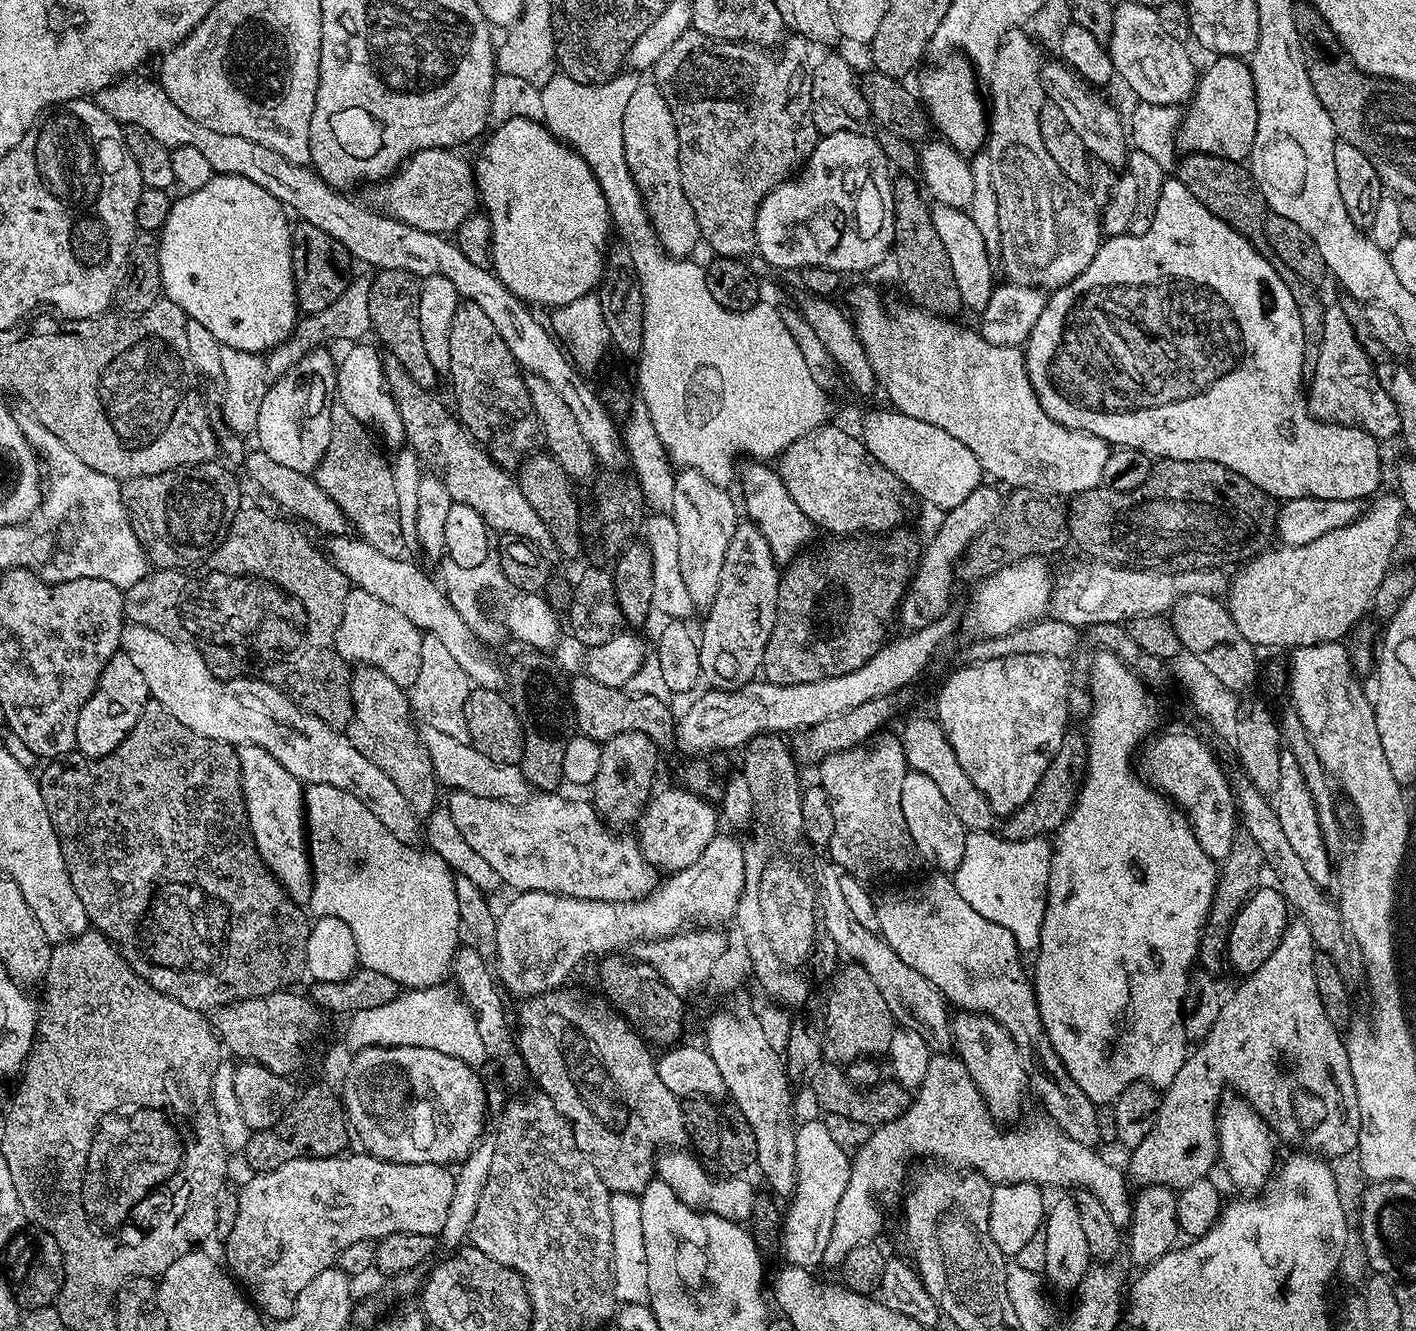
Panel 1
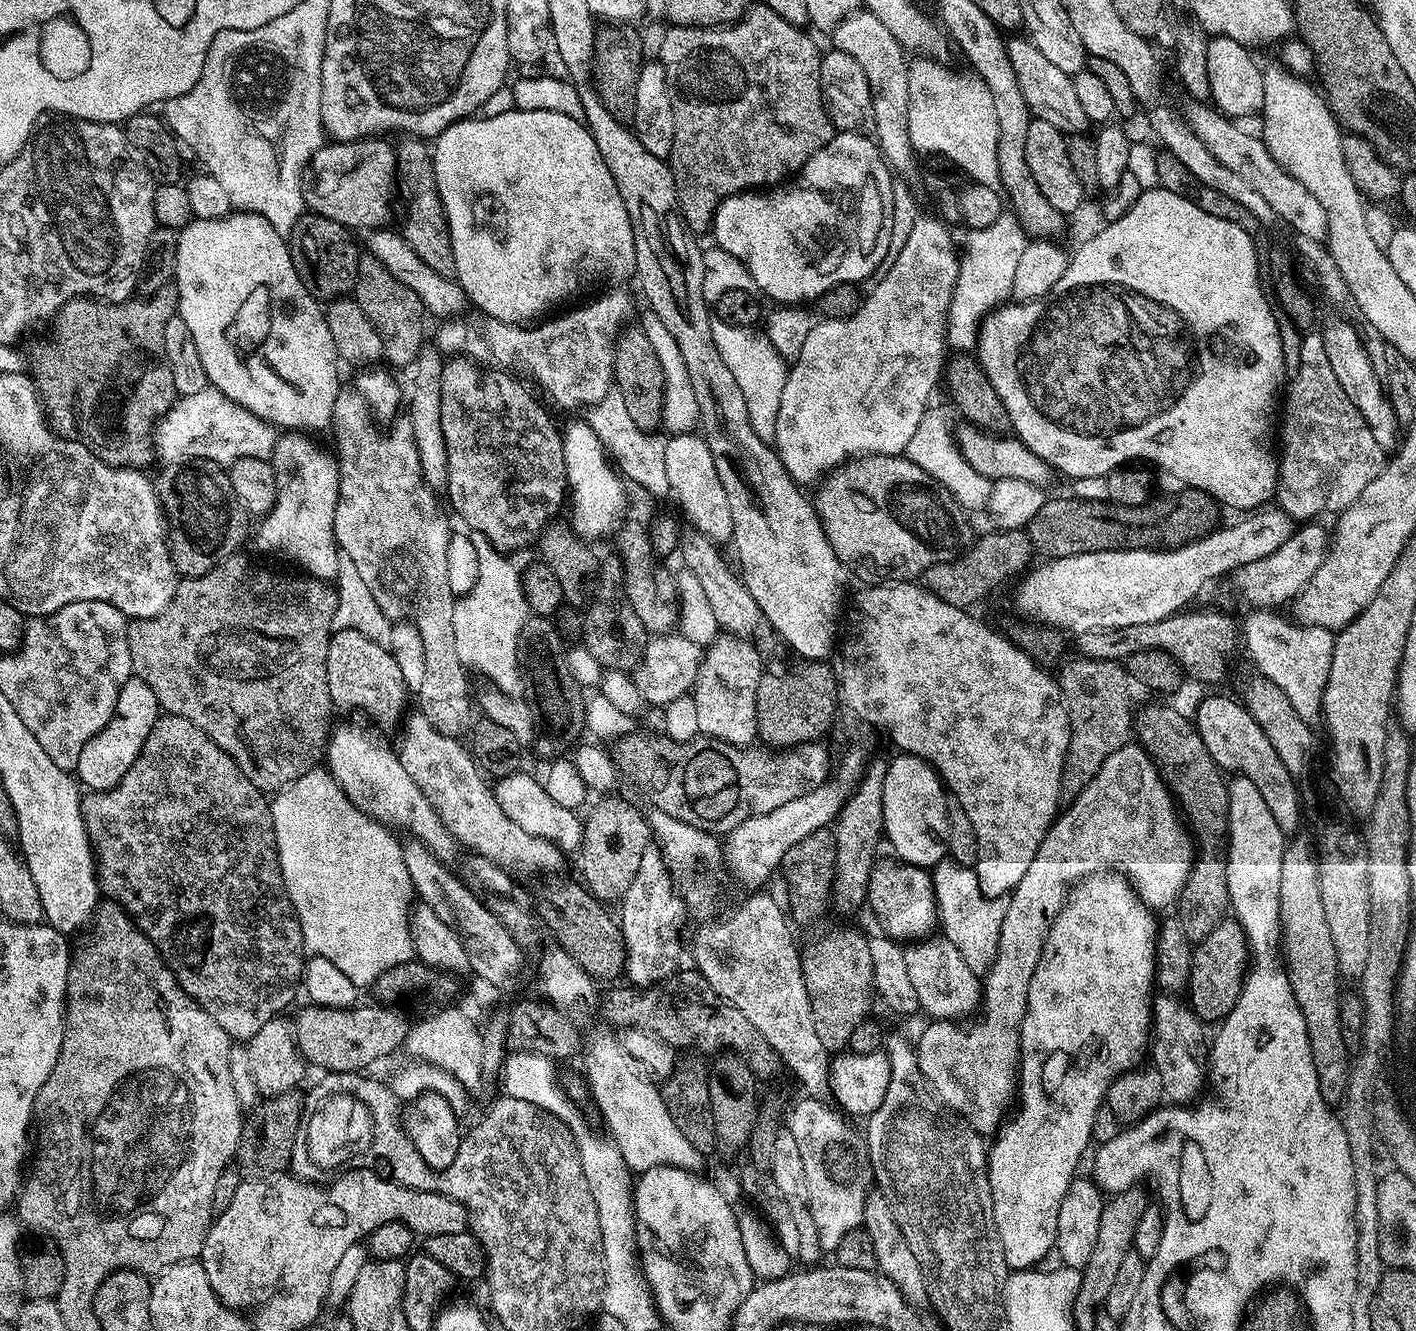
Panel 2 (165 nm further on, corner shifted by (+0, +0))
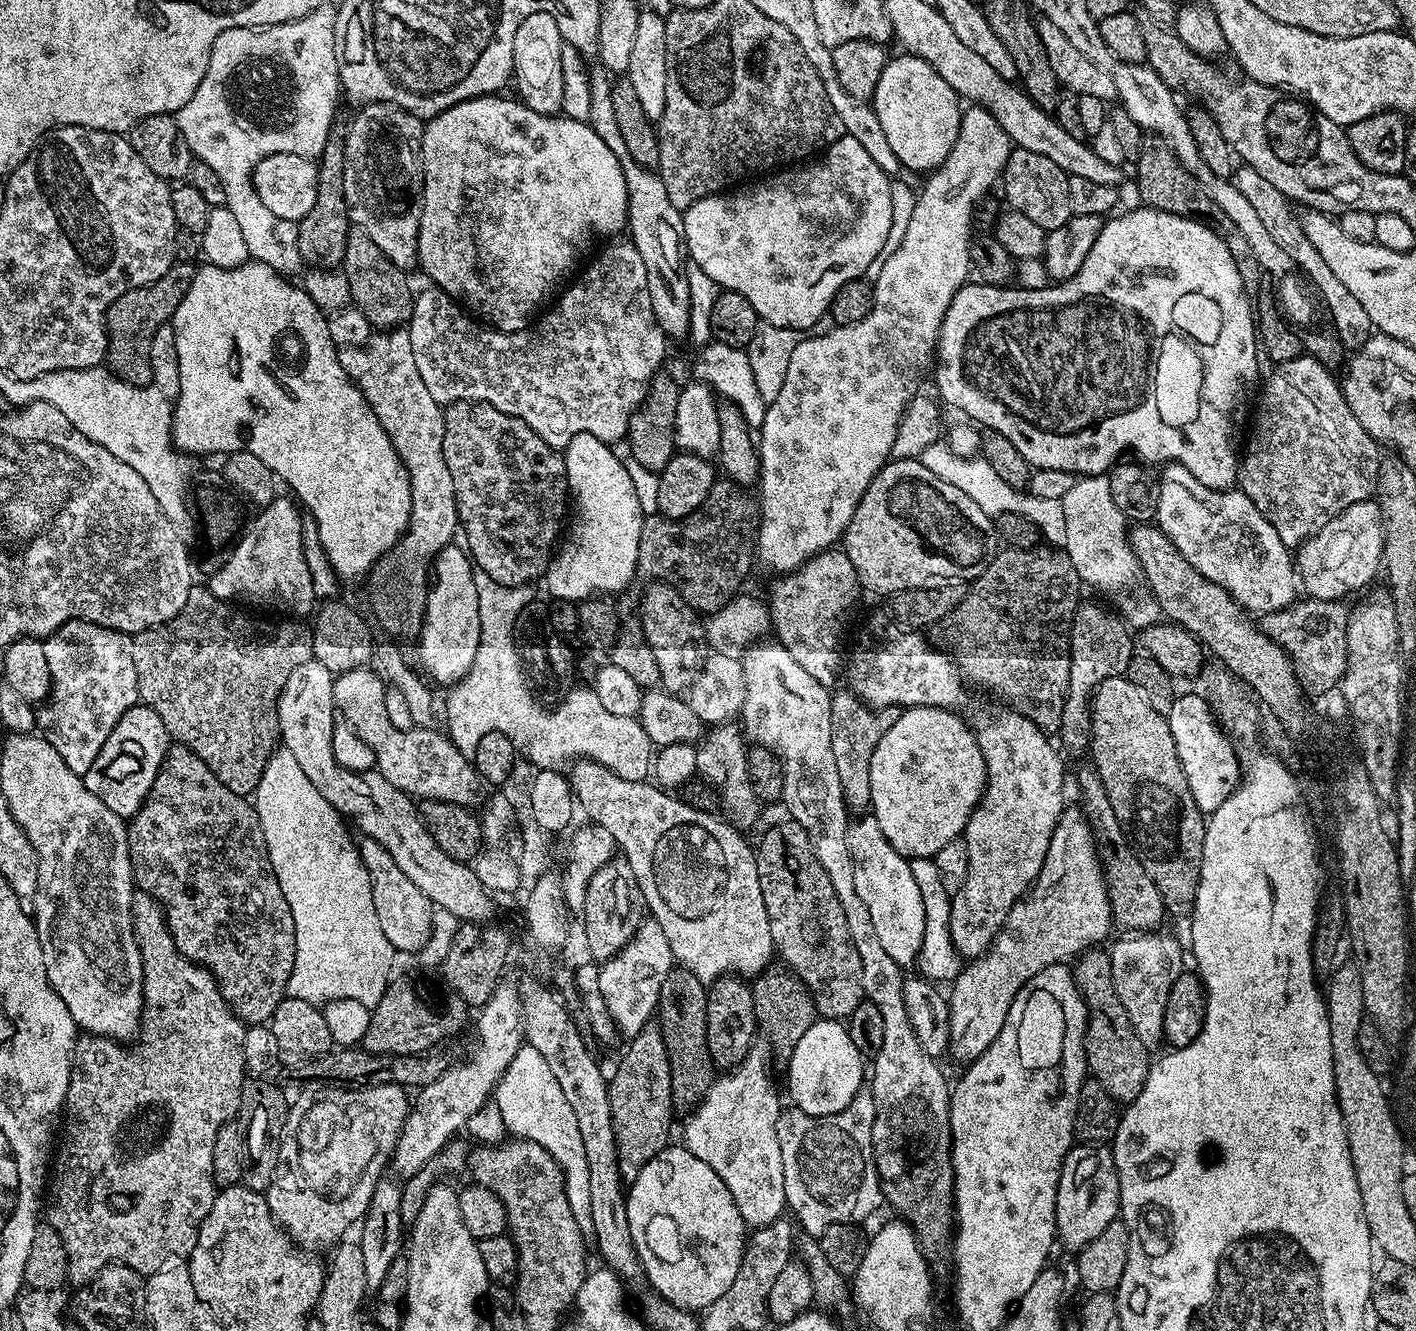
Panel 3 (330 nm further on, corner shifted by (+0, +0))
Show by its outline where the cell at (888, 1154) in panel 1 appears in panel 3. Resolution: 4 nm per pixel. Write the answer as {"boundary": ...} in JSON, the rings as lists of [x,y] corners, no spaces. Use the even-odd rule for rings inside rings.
{"boundary":[[[1069,807],[1061,815],[1060,821],[1056,823],[1056,829],[1050,838],[1050,846],[1046,850],[1046,858],[1042,862],[1042,870],[1038,874],[1036,881],[1032,883],[1032,887],[1028,889],[1024,899],[1018,901],[1010,910],[1010,914],[1002,926],[1002,930],[994,938],[992,945],[984,951],[983,956],[977,956],[971,962],[965,963],[956,978],[951,981],[952,994],[950,993],[947,997],[949,1006],[949,1049],[950,1056],[953,1056],[956,1060],[964,1060],[963,1062],[977,1060],[988,1049],[990,1042],[994,1042],[994,1038],[998,1038],[998,1030],[1002,1030],[1002,1022],[1006,1022],[1008,1011],[1014,1002],[1014,998],[1022,990],[1022,986],[1026,986],[1026,982],[1030,982],[1030,978],[1034,978],[1034,974],[1038,974],[1055,964],[1067,961],[1069,959],[1067,956],[1073,956],[1073,958],[1079,957],[1085,950],[1099,945],[1096,944],[1099,940],[1106,939],[1108,931],[1113,931],[1112,907],[1108,901],[1108,884],[1104,881],[1104,869],[1100,862],[1096,837],[1092,834],[1092,825],[1088,823],[1083,811],[1079,807],[1071,808]]]}

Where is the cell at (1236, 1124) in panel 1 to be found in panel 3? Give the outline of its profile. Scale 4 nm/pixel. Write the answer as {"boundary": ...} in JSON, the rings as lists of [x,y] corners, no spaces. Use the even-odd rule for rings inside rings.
{"boundary":[[[1153,930],[1150,932],[1137,932],[1135,934],[1124,934],[1120,941],[1113,948],[1110,948],[1112,957],[1112,981],[1114,982],[1114,990],[1118,994],[1118,1002],[1122,1002],[1122,1010],[1126,1010],[1126,1018],[1130,1018],[1130,1026],[1134,1026],[1134,1034],[1138,1034],[1138,1038],[1144,1043],[1145,1048],[1155,1050],[1164,1040],[1164,1027],[1162,1026],[1162,1018],[1164,1017],[1164,1007],[1170,998],[1170,990],[1174,986],[1174,982],[1178,982],[1181,972],[1185,971],[1184,956],[1186,960],[1186,952],[1180,949],[1180,944],[1165,930]]]}

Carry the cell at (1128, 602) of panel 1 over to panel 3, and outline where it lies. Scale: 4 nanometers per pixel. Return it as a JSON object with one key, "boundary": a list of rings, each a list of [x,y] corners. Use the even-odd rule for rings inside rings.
{"boundary":[[[1369,498],[1354,502],[1342,510],[1318,534],[1314,534],[1300,545],[1294,556],[1299,583],[1309,597],[1324,600],[1348,598],[1351,592],[1364,588],[1379,573],[1384,558],[1384,519],[1380,505]]]}

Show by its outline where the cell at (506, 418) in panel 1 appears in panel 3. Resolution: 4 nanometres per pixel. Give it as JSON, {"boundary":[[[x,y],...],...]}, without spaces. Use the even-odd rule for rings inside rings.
{"boundary":[[[458,402],[450,404],[444,408],[444,433],[442,434],[442,454],[446,458],[446,466],[450,470],[450,478],[454,482],[454,498],[456,499],[456,515],[459,527],[462,529],[462,536],[468,539],[467,555],[473,565],[483,575],[494,578],[502,586],[518,588],[531,585],[531,580],[539,581],[548,570],[548,563],[552,561],[554,549],[557,547],[556,535],[560,532],[560,523],[564,520],[564,507],[570,504],[570,489],[568,486],[568,475],[564,465],[563,455],[557,449],[550,447],[526,422],[506,414],[489,404],[479,404],[478,402]]]}

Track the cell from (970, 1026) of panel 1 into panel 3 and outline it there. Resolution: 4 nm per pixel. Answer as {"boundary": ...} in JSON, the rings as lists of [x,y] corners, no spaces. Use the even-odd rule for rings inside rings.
{"boundary":[[[864,814],[857,820],[860,821],[857,824],[855,821],[848,829],[848,845],[854,862],[854,886],[858,889],[858,898],[862,898],[866,910],[870,910],[878,943],[886,949],[886,954],[890,954],[890,958],[901,966],[915,965],[926,919],[922,897],[911,874],[909,857],[898,854],[898,850],[886,842],[886,834],[882,834],[882,826],[878,826],[875,816]]]}

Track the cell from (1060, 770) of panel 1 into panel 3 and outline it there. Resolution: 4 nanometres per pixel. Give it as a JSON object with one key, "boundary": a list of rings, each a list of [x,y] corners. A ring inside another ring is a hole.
{"boundary":[[[1082,602],[1076,608],[1070,630],[1070,686],[1058,733],[1059,743],[1065,749],[1068,747],[1072,752],[1084,753],[1089,751],[1092,743],[1092,695],[1098,685],[1106,682],[1106,678],[1127,673],[1134,655],[1131,634],[1128,624],[1119,615],[1111,616],[1100,604]]]}

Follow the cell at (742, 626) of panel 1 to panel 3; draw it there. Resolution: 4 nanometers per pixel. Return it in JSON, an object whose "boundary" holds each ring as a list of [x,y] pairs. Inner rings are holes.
{"boundary":[[[732,722],[713,727],[696,748],[696,770],[699,779],[709,780],[716,787],[716,792],[720,795],[720,808],[724,811],[720,811],[723,819],[739,830],[754,827],[762,811],[762,805],[756,799],[750,782],[748,749],[743,731]]]}

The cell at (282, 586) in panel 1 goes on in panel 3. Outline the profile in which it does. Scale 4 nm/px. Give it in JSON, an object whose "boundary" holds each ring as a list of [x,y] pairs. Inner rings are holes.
{"boundary":[[[194,586],[186,598],[186,606],[182,606],[182,610],[174,614],[174,618],[170,618],[165,624],[159,624],[157,628],[147,628],[132,636],[132,653],[134,654],[134,670],[138,670],[140,700],[152,708],[154,714],[158,714],[158,718],[162,718],[162,726],[166,726],[169,737],[177,744],[185,744],[191,752],[196,752],[198,758],[202,758],[202,762],[206,762],[206,766],[214,770],[222,786],[234,790],[234,794],[248,798],[255,793],[258,782],[262,778],[262,770],[266,770],[268,759],[278,747],[280,740],[278,701],[286,686],[286,678],[290,678],[290,674],[294,674],[298,666],[313,659],[312,630],[307,623],[304,625],[304,622],[296,618],[284,618],[288,620],[282,621],[281,624],[271,624],[268,620],[255,620],[254,617],[247,616],[246,613],[239,612],[238,609],[232,607],[236,606],[227,600],[219,600],[207,586]]]}

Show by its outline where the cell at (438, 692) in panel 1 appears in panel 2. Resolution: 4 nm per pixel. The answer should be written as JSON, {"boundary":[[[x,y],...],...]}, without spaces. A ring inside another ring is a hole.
{"boundary":[[[342,386],[338,390],[338,398],[334,398],[334,410],[332,411],[332,423],[330,425],[330,432],[336,435],[336,450],[340,454],[340,460],[338,456],[340,497],[334,514],[334,534],[337,545],[342,546],[343,555],[348,556],[350,562],[354,562],[354,570],[358,570],[358,578],[362,578],[362,582],[366,582],[367,589],[372,592],[376,600],[380,601],[380,609],[384,611],[385,616],[393,622],[399,621],[401,618],[410,618],[411,623],[415,624],[418,634],[422,634],[422,650],[426,652],[426,675],[422,681],[422,690],[418,693],[419,711],[433,724],[434,730],[444,735],[460,738],[463,737],[463,732],[465,735],[469,731],[470,725],[473,723],[472,706],[474,710],[474,702],[473,699],[471,702],[468,698],[468,678],[466,676],[468,674],[464,664],[458,658],[458,650],[454,646],[454,606],[457,597],[450,590],[450,578],[448,577],[448,561],[450,559],[448,543],[452,540],[452,528],[448,525],[449,513],[446,511],[445,505],[442,500],[442,505],[440,505],[440,500],[436,497],[439,495],[424,480],[422,462],[418,456],[418,446],[414,442],[412,423],[407,418],[400,419],[391,425],[391,427],[393,426],[392,433],[387,436],[386,433],[380,432],[381,425],[374,419],[372,409],[367,404],[366,398],[358,392],[355,386]]]}

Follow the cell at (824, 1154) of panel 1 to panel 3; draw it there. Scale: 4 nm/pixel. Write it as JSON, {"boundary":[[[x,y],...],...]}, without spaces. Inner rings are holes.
{"boundary":[[[861,1090],[838,1114],[807,1116],[795,1110],[781,1111],[776,1129],[778,1146],[782,1146],[787,1207],[809,1237],[819,1238],[826,1226],[861,1222],[882,1204],[880,1176],[872,1155],[873,1122],[874,1098],[868,1090]]]}

